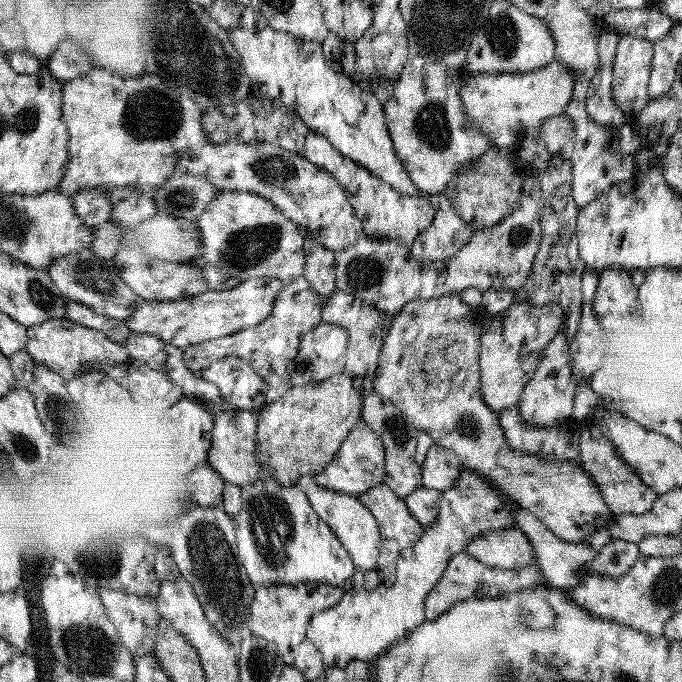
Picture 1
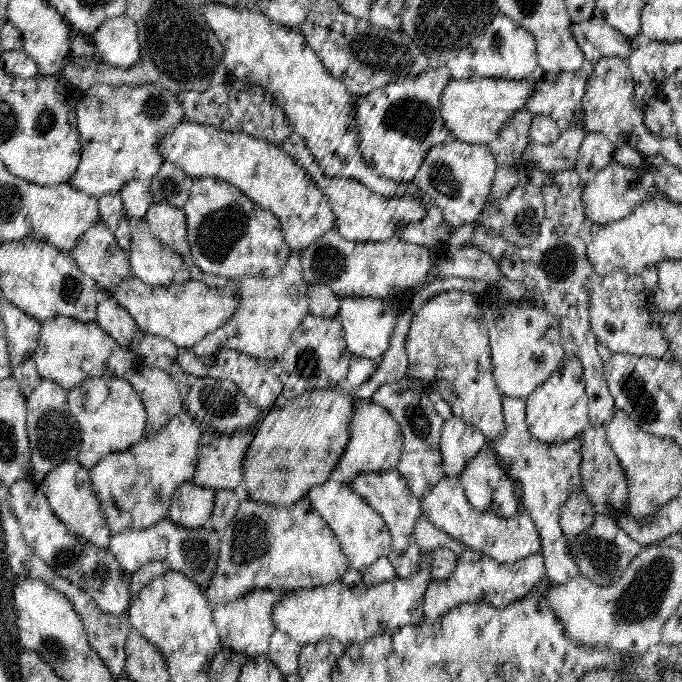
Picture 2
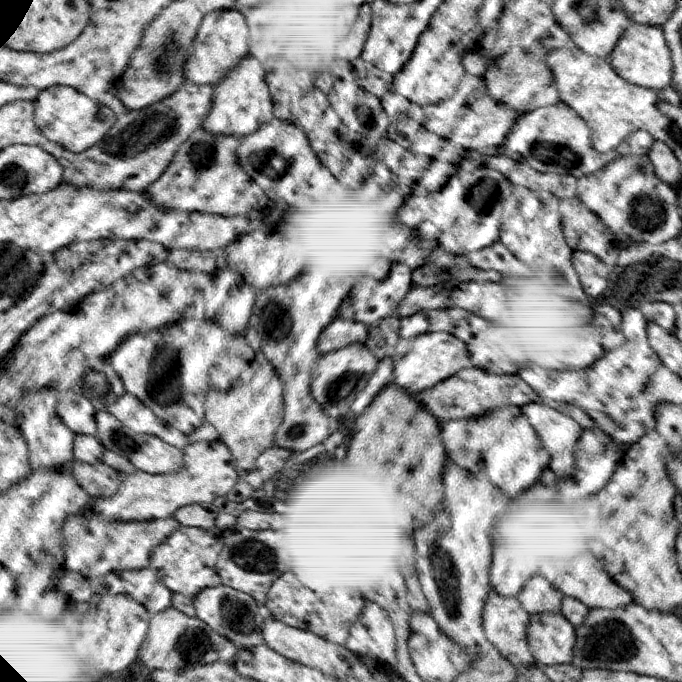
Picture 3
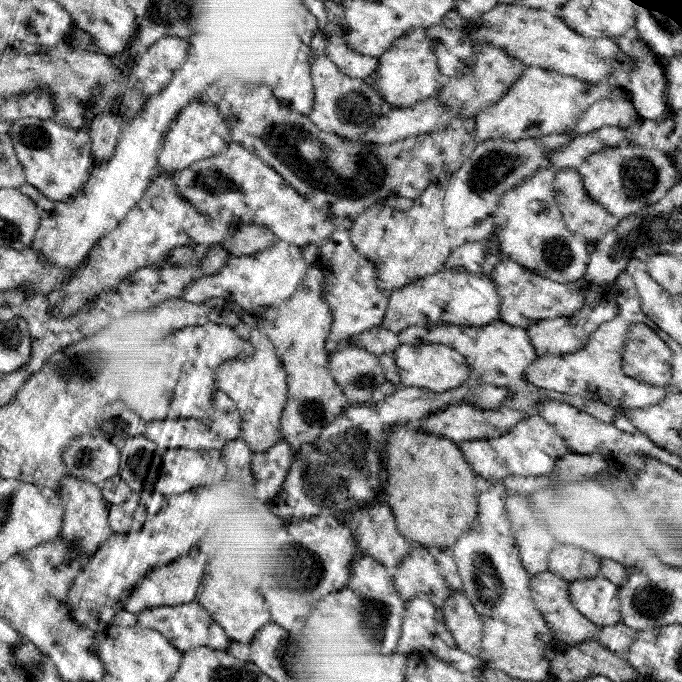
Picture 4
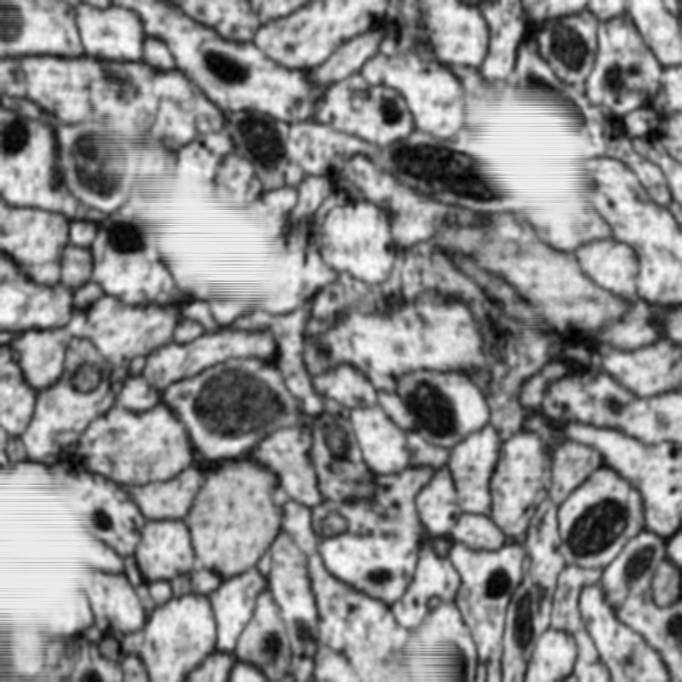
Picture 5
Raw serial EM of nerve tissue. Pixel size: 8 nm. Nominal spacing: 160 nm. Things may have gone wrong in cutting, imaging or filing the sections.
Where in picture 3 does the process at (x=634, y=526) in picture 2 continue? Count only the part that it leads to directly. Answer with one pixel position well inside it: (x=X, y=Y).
(x=665, y=161)

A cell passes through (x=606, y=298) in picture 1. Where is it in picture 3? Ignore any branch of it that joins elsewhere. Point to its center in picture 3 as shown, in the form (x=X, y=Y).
(x=477, y=117)

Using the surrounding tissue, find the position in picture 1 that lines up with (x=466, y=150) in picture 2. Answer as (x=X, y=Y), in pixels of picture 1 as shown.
(x=473, y=154)

